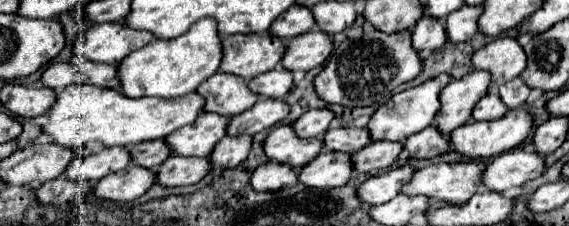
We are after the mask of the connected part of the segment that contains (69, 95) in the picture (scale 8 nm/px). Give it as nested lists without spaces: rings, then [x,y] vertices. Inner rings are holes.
[[[75,84],[57,94],[57,102],[49,110],[49,122],[43,126],[43,132],[51,134],[57,144],[77,152],[83,152],[83,146],[89,142],[103,142],[105,146],[129,146],[145,140],[167,138],[181,126],[193,124],[201,114],[203,104],[205,100],[197,92],[173,100],[151,96],[131,100],[113,88]]]

